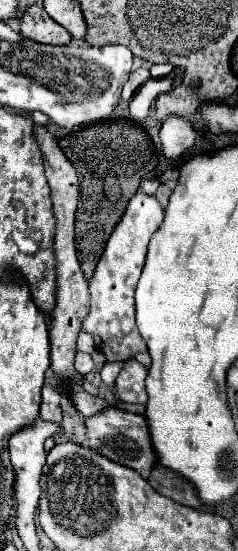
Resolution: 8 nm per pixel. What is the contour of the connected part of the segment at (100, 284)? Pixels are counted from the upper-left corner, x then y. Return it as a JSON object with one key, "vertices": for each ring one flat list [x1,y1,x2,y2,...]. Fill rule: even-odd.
{"vertices":[[135,193,121,217,121,221,115,225,115,231,111,233,103,255,95,267,95,273,89,281,89,293,91,293,91,307,83,321,83,331,93,335,95,347,105,353,107,361,127,361,139,351,147,351,145,343,141,341,135,325,135,287,141,277,141,269,145,265,147,245,151,241,151,235,161,227,163,223,163,207,159,201,145,193]]}

